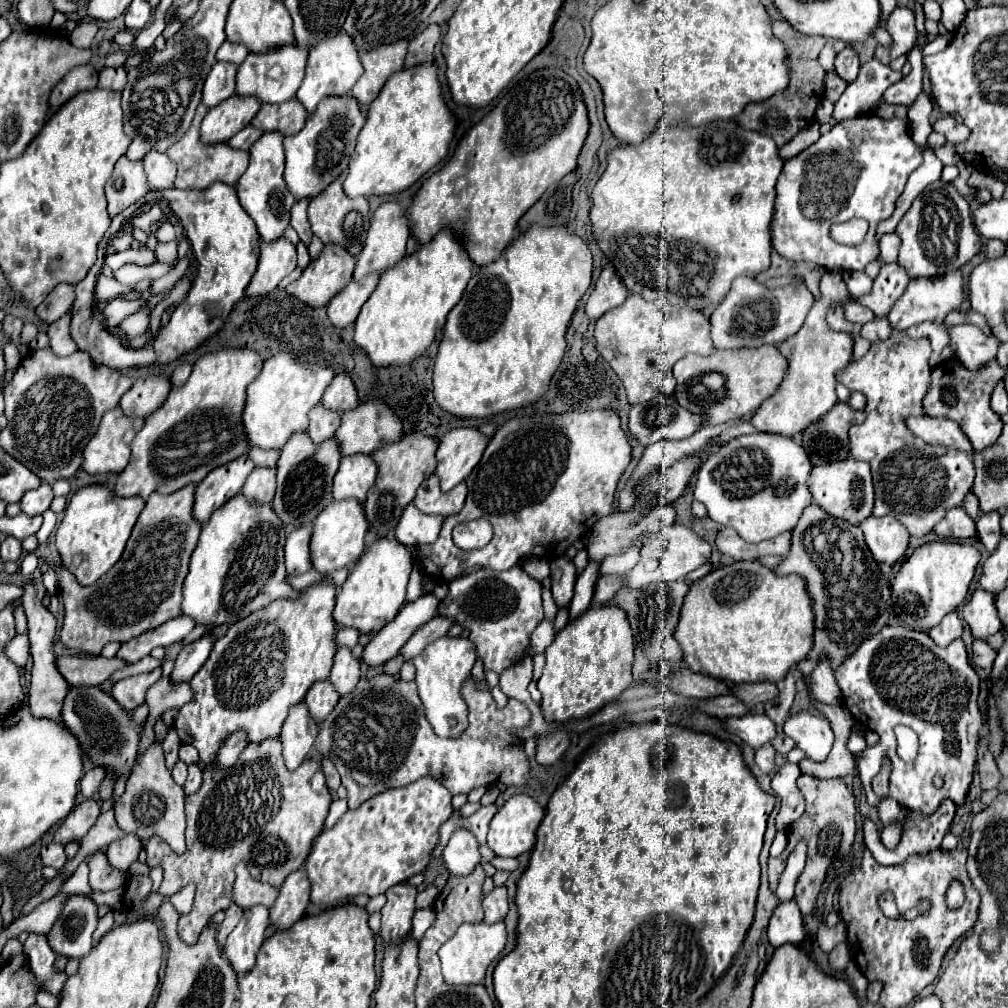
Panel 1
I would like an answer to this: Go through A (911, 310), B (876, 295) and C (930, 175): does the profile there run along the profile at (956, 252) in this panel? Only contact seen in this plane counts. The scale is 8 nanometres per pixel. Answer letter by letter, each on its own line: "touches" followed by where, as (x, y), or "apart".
A: touches (934, 277)
B: touches (904, 270)
C: touches (914, 199)

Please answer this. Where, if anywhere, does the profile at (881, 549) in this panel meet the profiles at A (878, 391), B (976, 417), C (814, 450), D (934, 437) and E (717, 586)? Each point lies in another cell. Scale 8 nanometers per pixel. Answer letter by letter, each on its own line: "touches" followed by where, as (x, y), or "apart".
A: touches (896, 519)
B: apart
C: apart
D: apart
E: apart

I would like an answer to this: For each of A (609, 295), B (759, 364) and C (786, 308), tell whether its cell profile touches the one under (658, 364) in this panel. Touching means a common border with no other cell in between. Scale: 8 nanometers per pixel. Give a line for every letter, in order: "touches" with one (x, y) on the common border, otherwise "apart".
A: touches (612, 308)
B: touches (680, 359)
C: touches (709, 331)

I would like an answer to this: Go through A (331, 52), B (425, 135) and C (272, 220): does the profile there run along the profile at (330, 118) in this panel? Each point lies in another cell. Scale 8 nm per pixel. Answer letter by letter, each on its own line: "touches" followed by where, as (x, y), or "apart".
A: touches (327, 97)
B: touches (355, 145)
C: touches (283, 171)

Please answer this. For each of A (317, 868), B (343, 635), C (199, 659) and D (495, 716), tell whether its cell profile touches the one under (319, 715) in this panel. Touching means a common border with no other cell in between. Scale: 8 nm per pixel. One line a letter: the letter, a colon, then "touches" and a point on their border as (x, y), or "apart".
A: apart
B: apart
C: apart
D: touches (331, 711)

